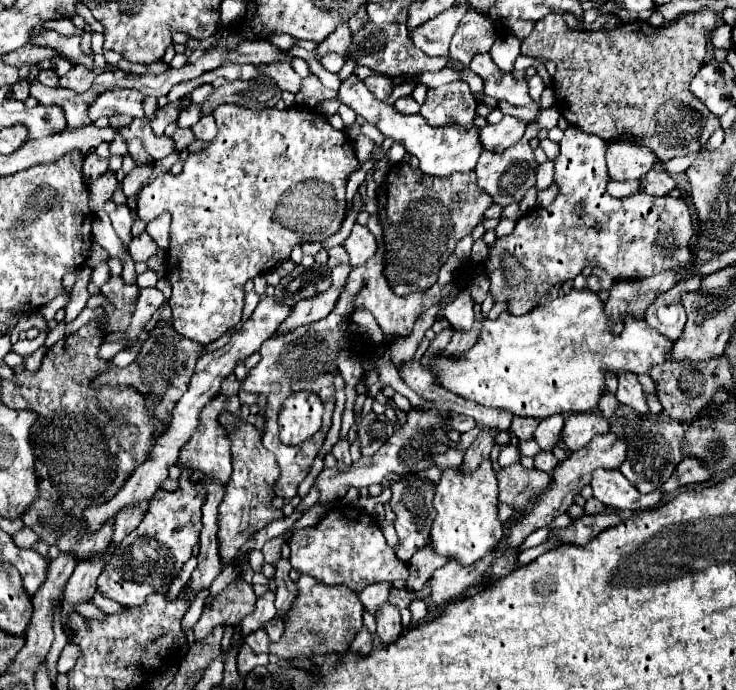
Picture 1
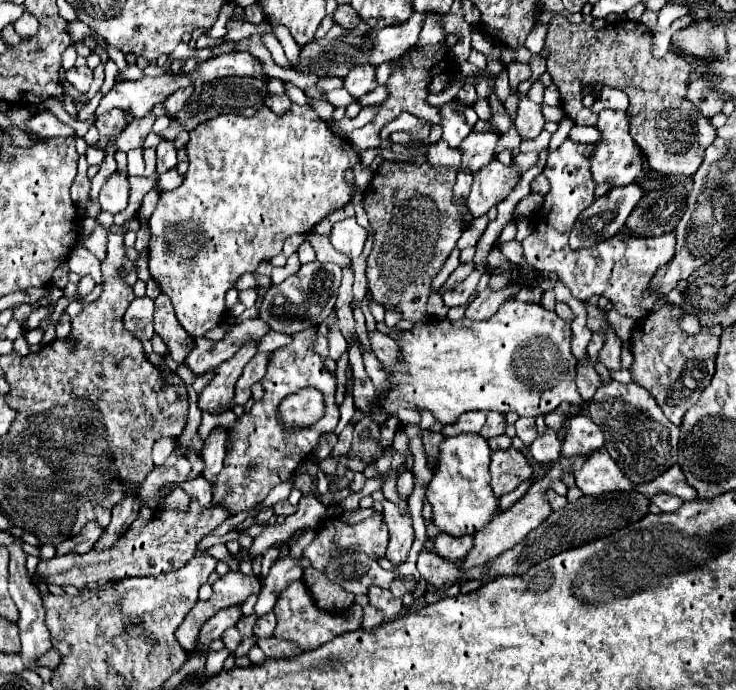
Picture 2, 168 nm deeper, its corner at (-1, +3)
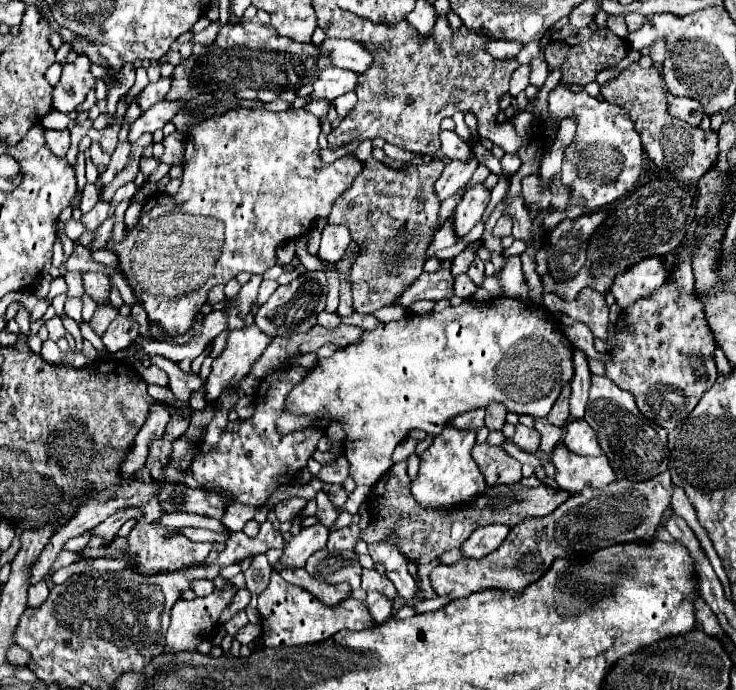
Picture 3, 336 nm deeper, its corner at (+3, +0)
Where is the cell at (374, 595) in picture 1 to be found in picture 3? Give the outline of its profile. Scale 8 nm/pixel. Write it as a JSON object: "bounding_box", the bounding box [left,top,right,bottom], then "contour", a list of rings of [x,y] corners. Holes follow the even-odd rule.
{"bounding_box":[304,548,362,590],"contour":[[[324,548],[324,550],[318,550],[316,554],[312,554],[312,558],[308,558],[304,568],[316,580],[324,580],[328,584],[348,582],[352,586],[352,590],[360,588],[362,566],[356,560],[354,552],[348,552],[348,550],[326,552],[326,548]]]}

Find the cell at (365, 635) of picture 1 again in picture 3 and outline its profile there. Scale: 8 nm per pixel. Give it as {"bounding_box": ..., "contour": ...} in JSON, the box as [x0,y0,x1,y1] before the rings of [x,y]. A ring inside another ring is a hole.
{"bounding_box":[368,592,392,622],"contour":[[[368,592],[368,608],[370,608],[370,614],[374,618],[374,622],[384,622],[390,614],[392,614],[392,600],[378,594],[378,592]]]}

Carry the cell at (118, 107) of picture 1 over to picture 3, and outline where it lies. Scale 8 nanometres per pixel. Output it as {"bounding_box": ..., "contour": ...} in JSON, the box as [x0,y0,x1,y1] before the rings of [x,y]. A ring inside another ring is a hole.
{"bounding_box":[138,78,170,110],"contour":[[[160,78],[156,84],[148,84],[144,88],[144,92],[140,94],[140,100],[138,100],[140,108],[142,110],[152,108],[156,102],[164,100],[164,96],[168,94],[168,90],[170,90],[170,78]]]}

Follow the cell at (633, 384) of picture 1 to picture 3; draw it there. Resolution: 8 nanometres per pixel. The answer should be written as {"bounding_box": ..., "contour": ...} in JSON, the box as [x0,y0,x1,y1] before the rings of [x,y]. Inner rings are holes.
{"bounding_box":[544,286,608,340],"contour":[[[586,286],[578,292],[578,296],[572,302],[564,302],[560,300],[560,296],[548,292],[544,294],[544,306],[552,314],[564,310],[570,318],[584,322],[596,338],[608,340],[608,306],[604,294]]]}

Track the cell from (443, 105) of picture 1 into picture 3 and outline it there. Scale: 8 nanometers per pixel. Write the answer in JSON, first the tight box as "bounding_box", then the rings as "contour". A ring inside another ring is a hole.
{"bounding_box":[440,132,474,162],"contour":[[[442,132],[440,140],[442,140],[442,148],[440,148],[442,156],[450,160],[462,160],[462,162],[468,162],[468,158],[474,158],[472,148],[464,140],[460,140],[454,132]]]}

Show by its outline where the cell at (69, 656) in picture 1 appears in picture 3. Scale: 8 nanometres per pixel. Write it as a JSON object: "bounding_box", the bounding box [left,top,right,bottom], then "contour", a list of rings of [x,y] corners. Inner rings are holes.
{"bounding_box":[8,646,30,666],"contour":[[[12,646],[12,650],[8,650],[8,662],[14,666],[26,666],[30,660],[30,654],[26,650],[22,650],[20,646]]]}

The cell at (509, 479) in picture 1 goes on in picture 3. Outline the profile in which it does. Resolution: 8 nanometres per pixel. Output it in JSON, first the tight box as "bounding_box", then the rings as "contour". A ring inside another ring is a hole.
{"bounding_box":[472,444,522,486],"contour":[[[474,444],[472,458],[478,464],[480,472],[484,474],[484,480],[488,486],[496,484],[512,484],[522,480],[522,464],[514,458],[510,458],[500,446],[490,444]]]}

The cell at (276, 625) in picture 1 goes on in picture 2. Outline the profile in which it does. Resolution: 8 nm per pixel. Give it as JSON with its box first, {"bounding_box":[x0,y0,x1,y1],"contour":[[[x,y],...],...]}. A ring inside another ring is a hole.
{"bounding_box":[253,611,276,637],"contour":[[[271,611],[257,619],[253,631],[256,637],[272,637],[274,635],[275,627],[276,616]]]}

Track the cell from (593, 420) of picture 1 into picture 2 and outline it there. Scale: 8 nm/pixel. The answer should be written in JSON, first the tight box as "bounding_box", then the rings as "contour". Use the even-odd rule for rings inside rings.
{"bounding_box":[562,415,604,455],"contour":[[[576,415],[570,419],[564,443],[562,443],[562,455],[584,455],[600,449],[604,445],[604,435],[600,427],[588,417],[588,415]]]}

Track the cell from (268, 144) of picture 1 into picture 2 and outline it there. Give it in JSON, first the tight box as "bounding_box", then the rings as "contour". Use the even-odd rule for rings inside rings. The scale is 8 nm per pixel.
{"bounding_box":[150,105,373,337],"contour":[[[292,105],[292,109],[284,117],[278,117],[270,107],[262,107],[252,117],[242,117],[242,115],[234,115],[234,113],[232,115],[218,115],[214,119],[210,119],[210,121],[200,123],[196,129],[190,131],[190,141],[186,145],[186,151],[188,151],[190,167],[186,171],[186,177],[184,177],[182,185],[178,189],[174,189],[174,191],[162,191],[160,199],[158,199],[158,205],[156,205],[156,209],[154,209],[152,217],[150,217],[150,231],[152,231],[152,239],[150,239],[150,273],[158,281],[162,293],[166,293],[172,299],[176,317],[178,317],[180,325],[188,331],[190,337],[204,337],[212,327],[220,325],[222,319],[226,319],[226,313],[228,313],[228,309],[226,309],[226,291],[236,285],[236,281],[240,279],[242,273],[256,271],[262,261],[270,261],[272,257],[276,257],[282,251],[282,245],[284,245],[286,237],[290,237],[294,233],[310,233],[316,223],[320,223],[324,217],[332,215],[336,209],[344,207],[353,198],[355,191],[365,190],[373,176],[370,167],[366,171],[365,167],[360,166],[358,153],[350,147],[350,143],[344,137],[334,135],[332,129],[328,127],[328,123],[322,121],[320,117],[306,117],[302,113],[300,105]],[[347,169],[351,169],[355,174],[359,175],[359,186],[348,187],[346,185],[345,171]],[[188,247],[196,247],[194,253],[188,253],[186,251]]]}

